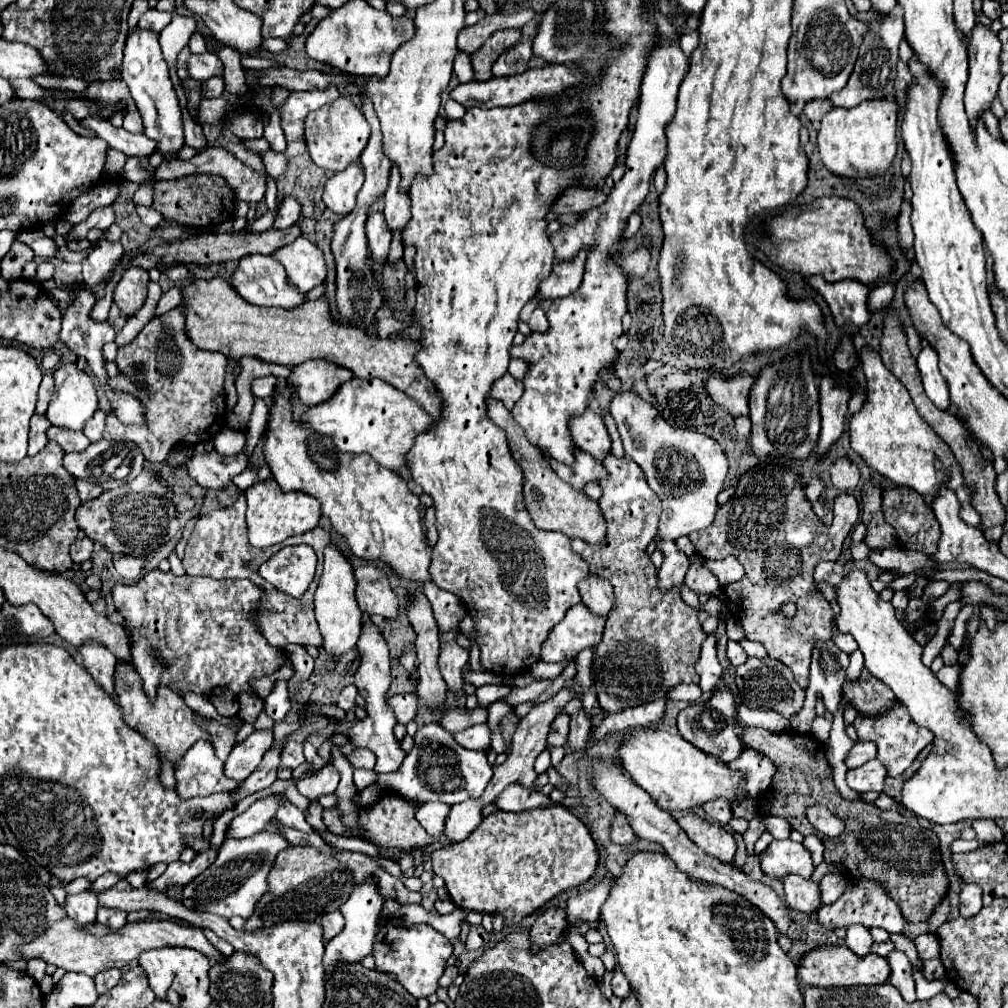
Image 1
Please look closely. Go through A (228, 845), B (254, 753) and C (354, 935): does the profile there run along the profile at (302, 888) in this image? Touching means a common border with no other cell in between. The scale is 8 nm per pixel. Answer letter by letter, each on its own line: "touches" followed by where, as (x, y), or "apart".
A: touches (267, 878)
B: apart
C: touches (348, 897)

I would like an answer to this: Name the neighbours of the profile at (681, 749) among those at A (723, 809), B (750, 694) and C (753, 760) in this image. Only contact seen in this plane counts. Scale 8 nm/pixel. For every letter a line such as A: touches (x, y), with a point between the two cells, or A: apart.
A: touches (718, 797)
B: apart
C: touches (743, 778)

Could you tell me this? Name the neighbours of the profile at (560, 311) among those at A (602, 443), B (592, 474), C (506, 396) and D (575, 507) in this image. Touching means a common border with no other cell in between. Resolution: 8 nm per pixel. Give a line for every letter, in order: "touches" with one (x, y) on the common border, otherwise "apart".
A: touches (568, 426)
B: touches (559, 460)
C: touches (520, 395)
D: touches (526, 433)

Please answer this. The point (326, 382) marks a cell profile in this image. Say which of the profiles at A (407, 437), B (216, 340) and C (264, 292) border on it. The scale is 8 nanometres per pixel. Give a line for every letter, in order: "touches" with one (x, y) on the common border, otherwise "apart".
A: touches (333, 394)
B: touches (329, 361)
C: apart

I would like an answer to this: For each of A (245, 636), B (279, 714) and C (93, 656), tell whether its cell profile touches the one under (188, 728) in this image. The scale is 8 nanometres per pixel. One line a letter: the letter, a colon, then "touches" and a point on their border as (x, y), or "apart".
A: touches (156, 687)
B: apart
C: touches (113, 679)

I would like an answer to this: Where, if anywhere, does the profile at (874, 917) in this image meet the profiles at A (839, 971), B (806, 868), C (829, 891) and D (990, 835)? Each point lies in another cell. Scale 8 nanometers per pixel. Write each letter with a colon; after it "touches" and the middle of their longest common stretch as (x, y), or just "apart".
A: apart
B: apart
C: touches (838, 897)
D: apart

